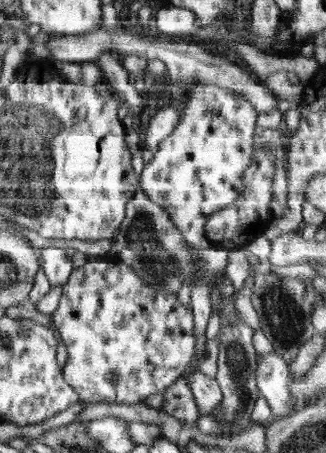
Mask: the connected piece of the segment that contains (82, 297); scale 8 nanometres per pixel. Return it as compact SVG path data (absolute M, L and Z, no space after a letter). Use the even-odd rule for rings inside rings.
M88 259L84 265L77 267L71 273L69 282L62 289L63 294L61 295L59 308L51 317L59 336L66 345L67 360L64 365L65 378L69 385L74 386L75 390L78 390L81 400L89 403L106 401L107 403L124 403L125 405L144 403L153 394L164 396L167 389L173 387L191 367L198 347L198 336L196 335L196 322L192 303L190 302L185 306L177 301L179 298L177 298L177 295L173 295L172 292L153 288L146 280L143 280L143 277L138 275L130 264L124 263L121 260L114 263Z

